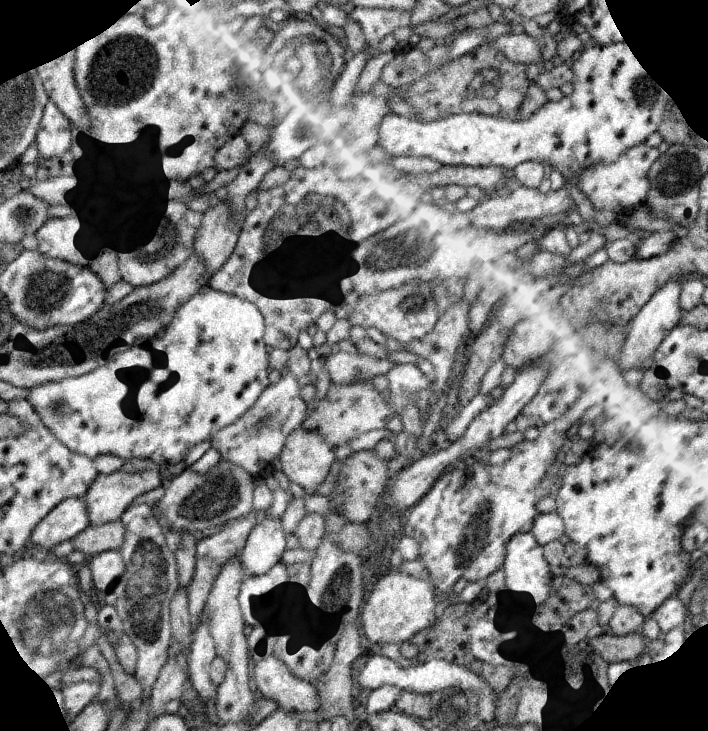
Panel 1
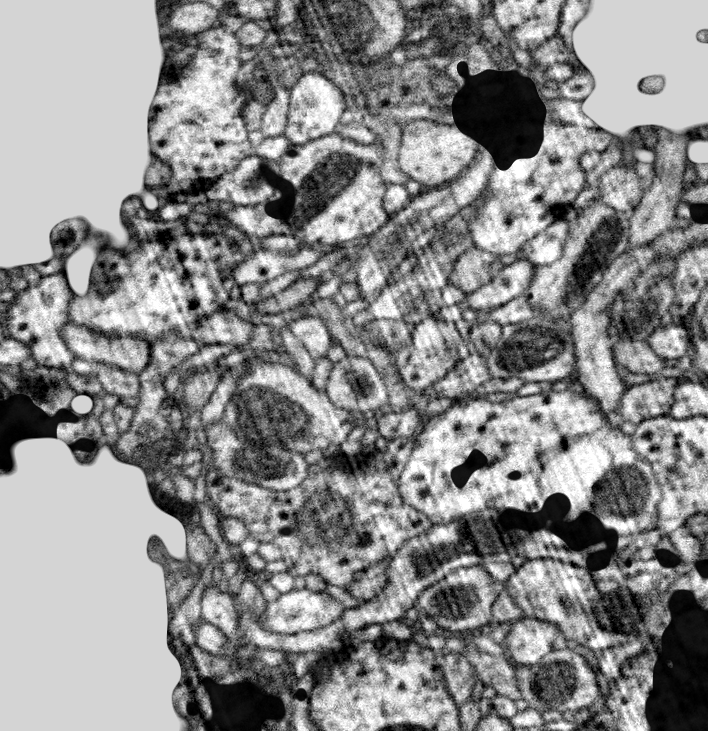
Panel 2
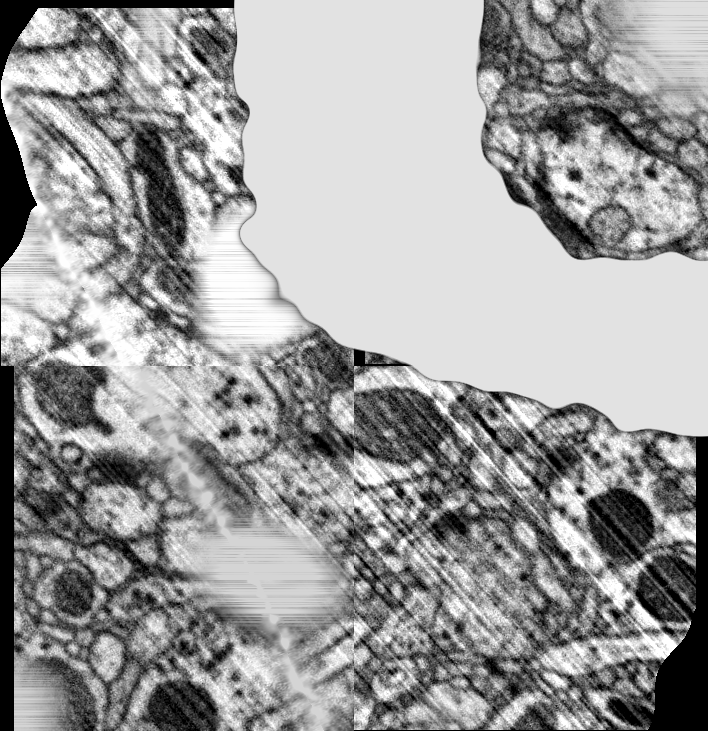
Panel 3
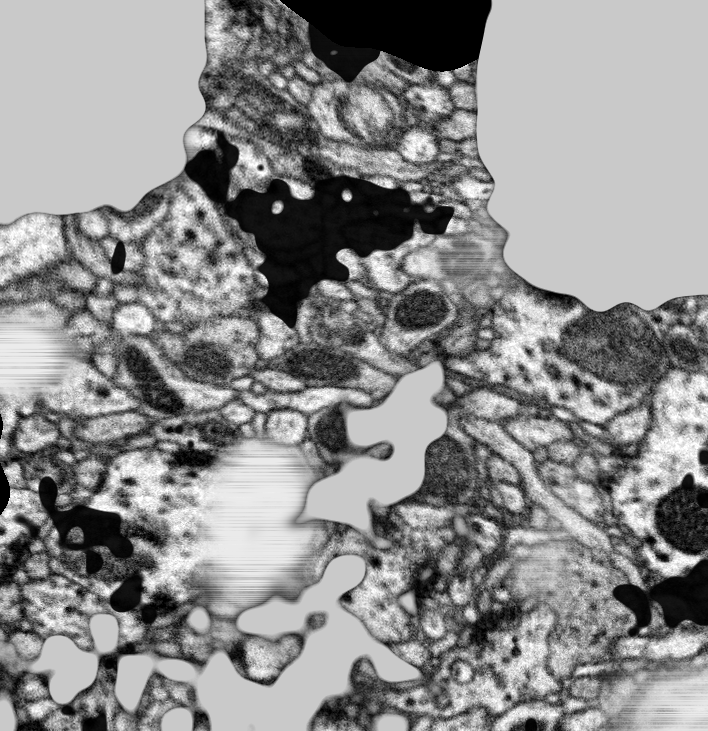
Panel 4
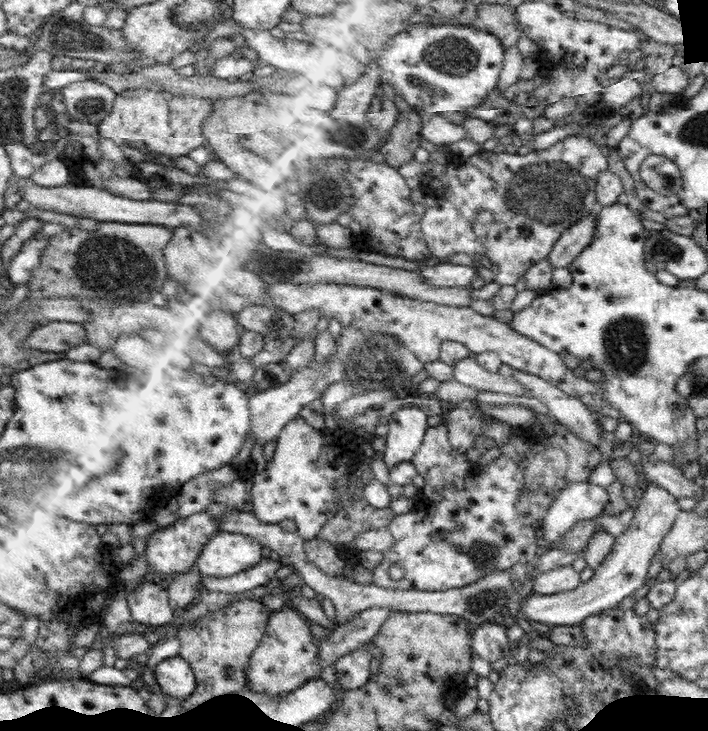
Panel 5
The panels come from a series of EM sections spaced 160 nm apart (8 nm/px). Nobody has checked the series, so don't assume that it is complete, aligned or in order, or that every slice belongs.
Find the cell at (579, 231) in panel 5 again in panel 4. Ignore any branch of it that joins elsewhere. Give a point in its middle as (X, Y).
(630, 428)

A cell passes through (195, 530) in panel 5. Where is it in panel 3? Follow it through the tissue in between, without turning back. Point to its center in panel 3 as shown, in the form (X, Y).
(117, 508)

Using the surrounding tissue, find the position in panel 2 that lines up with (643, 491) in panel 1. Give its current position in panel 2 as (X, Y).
(168, 129)

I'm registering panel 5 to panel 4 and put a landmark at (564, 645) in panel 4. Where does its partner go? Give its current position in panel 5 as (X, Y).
(524, 506)

